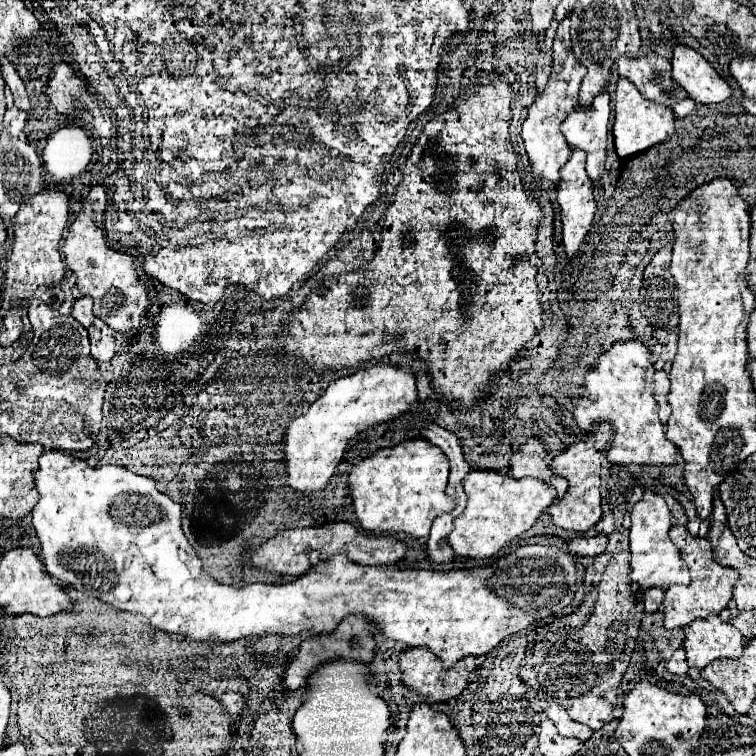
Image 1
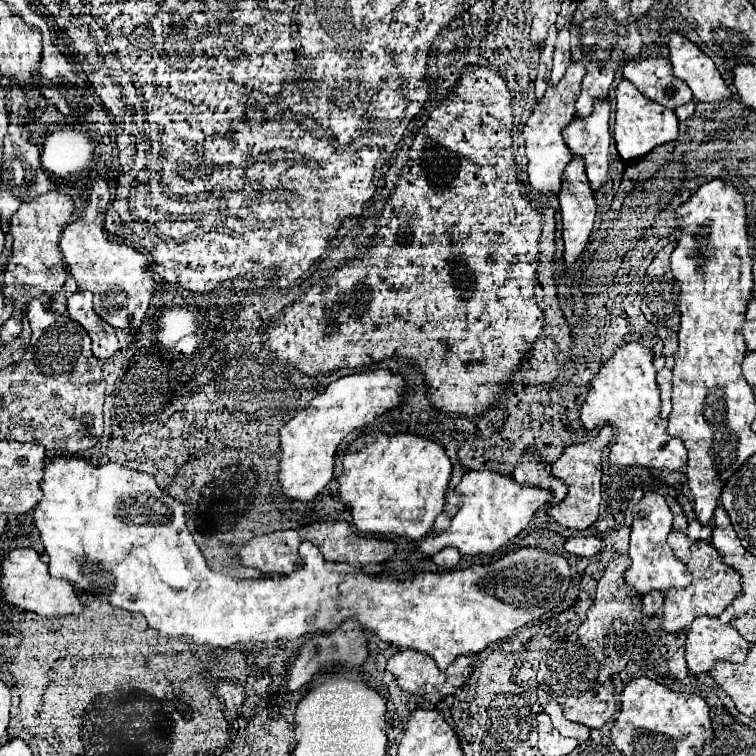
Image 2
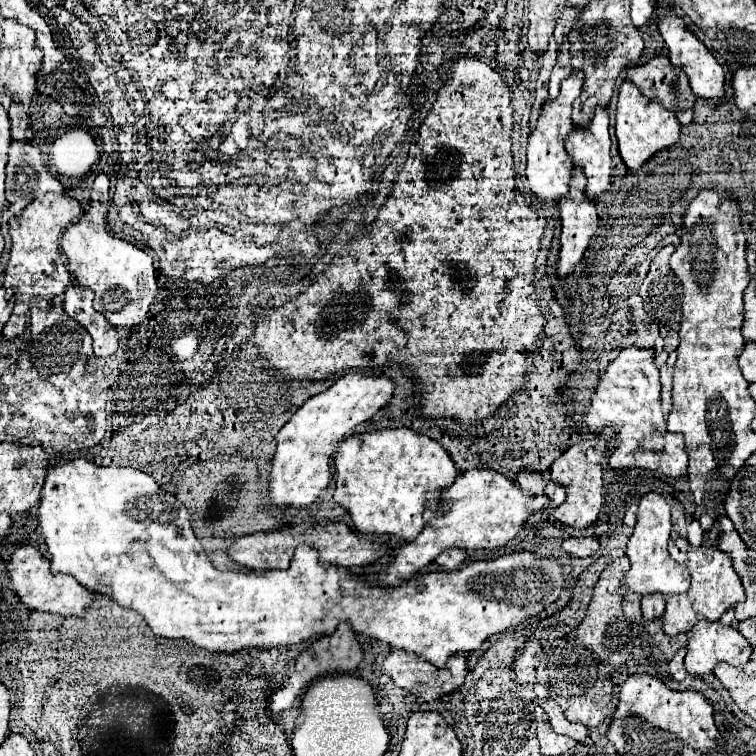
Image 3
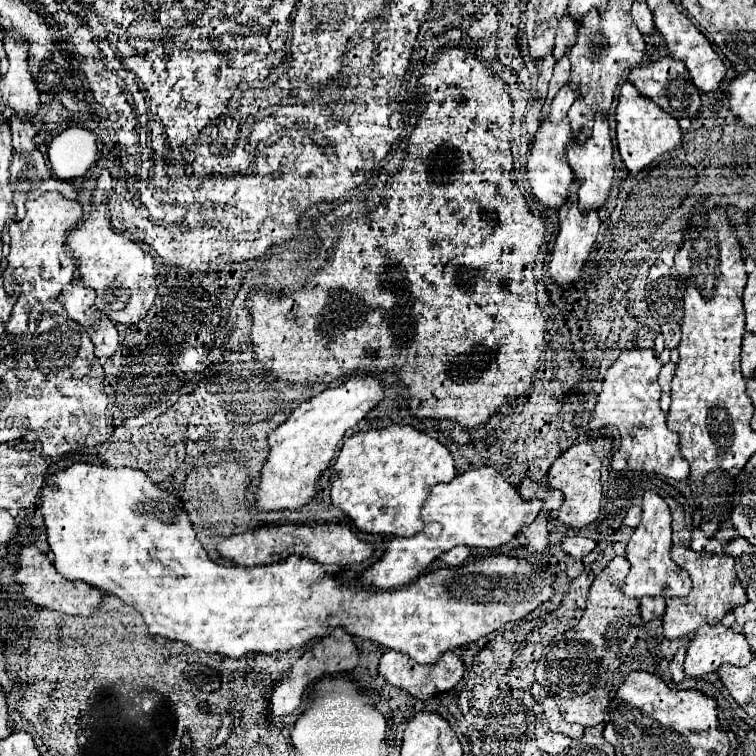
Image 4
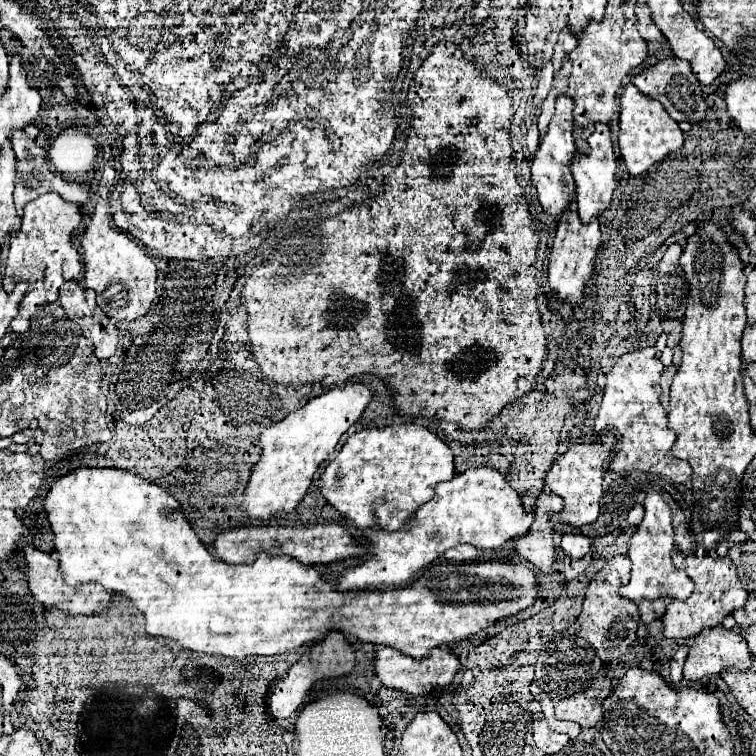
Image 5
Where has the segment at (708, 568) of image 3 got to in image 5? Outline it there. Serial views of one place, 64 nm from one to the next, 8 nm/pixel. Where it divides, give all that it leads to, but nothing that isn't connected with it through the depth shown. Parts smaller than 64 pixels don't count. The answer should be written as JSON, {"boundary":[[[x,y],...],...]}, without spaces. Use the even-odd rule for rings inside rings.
{"boundary":[[[688,556],[684,562],[684,570],[694,582],[694,592],[688,600],[670,600],[666,612],[662,616],[664,636],[666,638],[694,638],[702,632],[702,628],[720,626],[722,620],[732,614],[736,608],[746,604],[746,592],[736,576],[736,566],[726,558],[696,558]]]}

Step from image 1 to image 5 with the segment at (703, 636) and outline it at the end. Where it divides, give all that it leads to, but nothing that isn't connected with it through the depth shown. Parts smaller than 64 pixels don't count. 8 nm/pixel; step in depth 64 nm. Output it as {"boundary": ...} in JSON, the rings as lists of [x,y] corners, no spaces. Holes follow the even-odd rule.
{"boundary":[[[724,626],[704,628],[694,638],[694,644],[686,656],[684,678],[702,680],[730,666],[746,670],[750,664],[752,656],[748,652],[748,644],[738,632],[726,630]]]}

